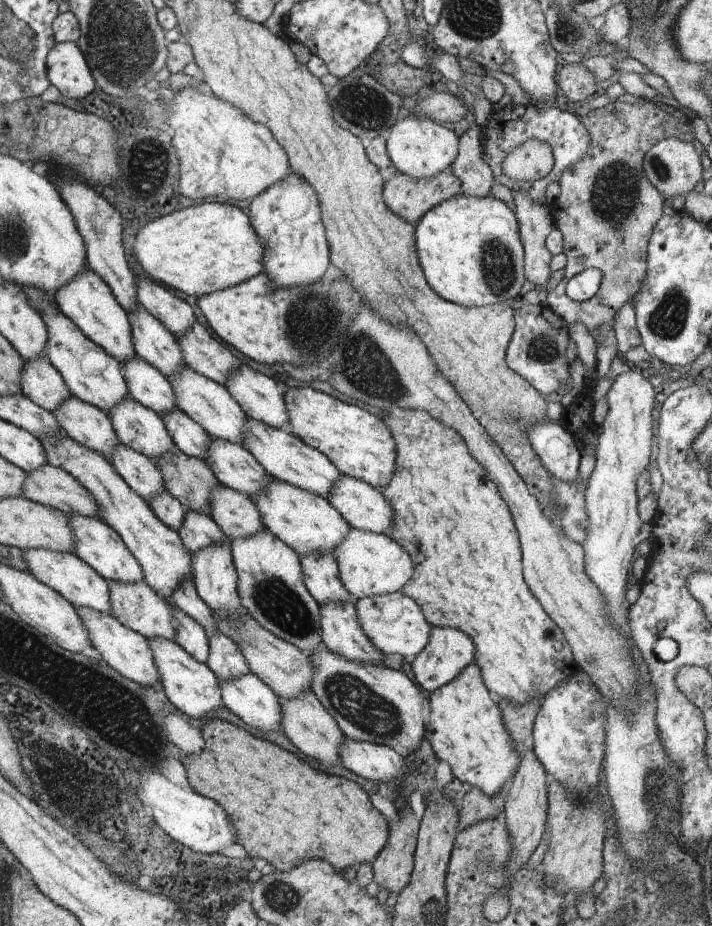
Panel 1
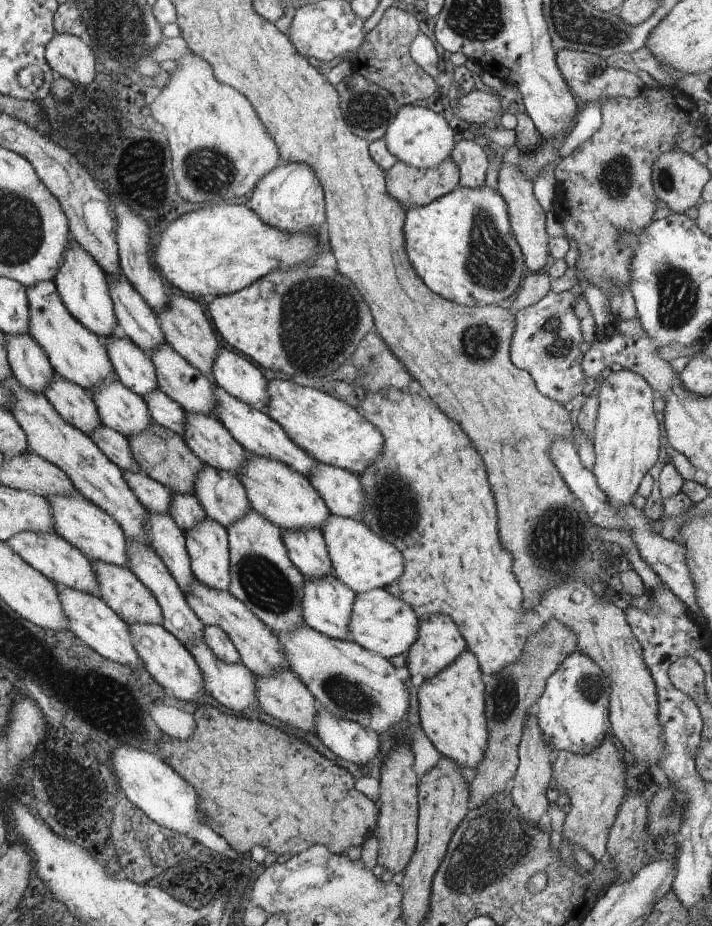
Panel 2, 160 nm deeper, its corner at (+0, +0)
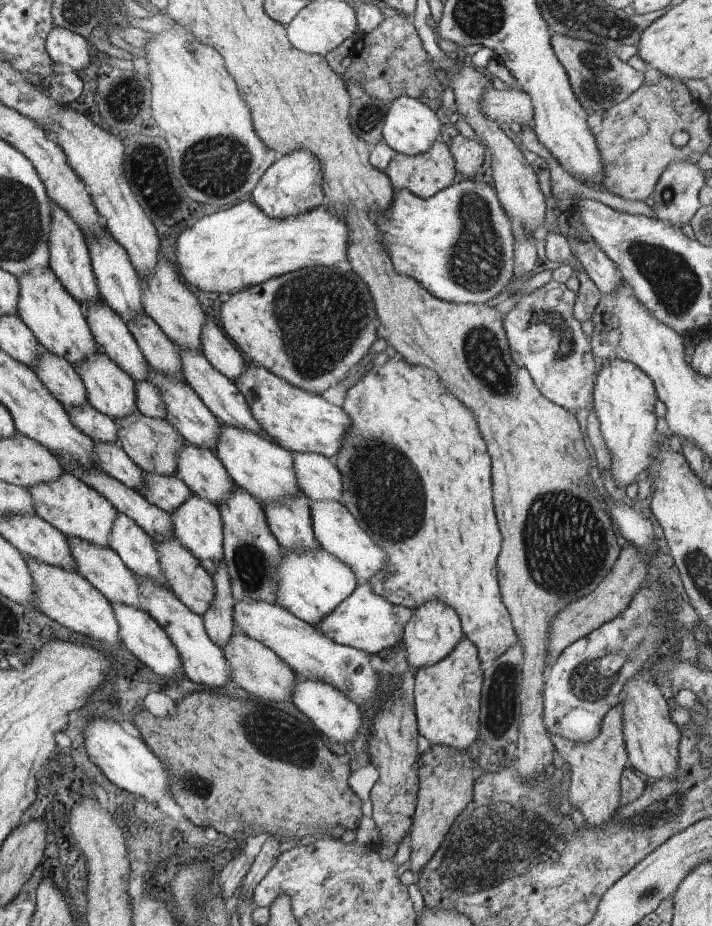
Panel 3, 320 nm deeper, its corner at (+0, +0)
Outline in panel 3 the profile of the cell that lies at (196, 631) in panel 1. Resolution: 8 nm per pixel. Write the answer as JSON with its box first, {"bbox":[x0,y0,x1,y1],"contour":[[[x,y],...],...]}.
{"bbox":[108,511,168,588],"contour":[[[117,511],[108,544],[135,575],[151,578],[168,588],[152,538],[127,514]]]}

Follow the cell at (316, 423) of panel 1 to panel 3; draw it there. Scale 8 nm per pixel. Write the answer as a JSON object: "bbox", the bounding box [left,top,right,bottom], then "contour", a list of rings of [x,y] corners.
{"bbox":[237,362,351,459],"contour":[[[254,362],[237,378],[239,390],[246,396],[251,413],[265,430],[266,436],[290,452],[311,452],[334,459],[342,440],[351,427],[345,409],[328,403],[320,395],[294,388],[275,372]]]}

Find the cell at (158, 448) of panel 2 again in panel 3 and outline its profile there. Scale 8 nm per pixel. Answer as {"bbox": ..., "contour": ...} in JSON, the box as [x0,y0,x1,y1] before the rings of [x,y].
{"bbox":[114,409,185,475],"contour":[[[136,409],[132,414],[114,420],[118,443],[143,472],[159,475],[176,474],[179,450],[185,445],[183,435],[163,417],[149,417]]]}

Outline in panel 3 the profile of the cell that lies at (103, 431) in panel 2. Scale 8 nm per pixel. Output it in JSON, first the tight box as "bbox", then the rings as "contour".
{"bbox":[67,403,118,443],"contour":[[[90,403],[80,407],[67,407],[67,413],[78,430],[88,435],[93,442],[104,441],[114,443],[118,441],[117,428],[111,416],[96,410]]]}

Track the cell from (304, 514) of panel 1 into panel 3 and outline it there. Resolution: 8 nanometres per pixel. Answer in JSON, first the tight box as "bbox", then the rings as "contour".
{"bbox":[215,423,302,506],"contour":[[[226,423],[219,424],[219,437],[215,444],[215,455],[226,467],[235,486],[247,490],[261,506],[284,497],[302,493],[293,467],[292,453],[268,436],[263,437],[256,431],[241,429]]]}

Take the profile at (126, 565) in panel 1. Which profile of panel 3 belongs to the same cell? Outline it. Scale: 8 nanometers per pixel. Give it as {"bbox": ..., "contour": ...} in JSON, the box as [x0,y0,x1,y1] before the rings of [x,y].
{"bbox":[29,472,117,547],"contour":[[[63,472],[62,476],[50,482],[29,486],[35,514],[40,515],[46,522],[63,531],[67,537],[78,537],[100,546],[110,547],[108,537],[117,513],[115,507],[108,502],[95,488],[88,486],[83,479]]]}

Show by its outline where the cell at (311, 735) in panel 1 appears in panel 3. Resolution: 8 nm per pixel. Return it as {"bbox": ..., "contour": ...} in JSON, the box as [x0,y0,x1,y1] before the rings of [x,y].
{"bbox":[222,629,295,702],"contour":[[[236,629],[222,649],[227,657],[228,666],[231,667],[231,680],[236,682],[240,688],[268,702],[282,702],[284,698],[291,700],[292,689],[295,685],[295,672],[270,647],[264,646],[264,643]]]}

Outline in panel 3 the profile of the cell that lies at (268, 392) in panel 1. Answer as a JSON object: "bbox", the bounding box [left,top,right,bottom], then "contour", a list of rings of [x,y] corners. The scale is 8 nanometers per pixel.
{"bbox":[201,317,245,383],"contour":[[[208,317],[203,326],[201,350],[216,370],[236,383],[245,369],[244,360],[226,335],[223,328],[212,317]]]}

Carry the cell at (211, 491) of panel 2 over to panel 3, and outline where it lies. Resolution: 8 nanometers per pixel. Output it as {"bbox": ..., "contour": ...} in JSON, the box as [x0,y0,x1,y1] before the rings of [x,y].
{"bbox":[176,440,235,506],"contour":[[[187,440],[179,450],[176,474],[192,493],[208,499],[216,506],[227,501],[227,496],[235,486],[226,467],[212,450],[193,445]]]}

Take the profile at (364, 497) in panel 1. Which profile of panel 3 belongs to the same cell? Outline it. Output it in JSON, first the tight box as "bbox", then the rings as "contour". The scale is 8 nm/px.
{"bbox":[292,451,343,501],"contour":[[[292,451],[296,480],[302,493],[310,501],[338,501],[343,484],[340,471],[332,459],[311,452]]]}

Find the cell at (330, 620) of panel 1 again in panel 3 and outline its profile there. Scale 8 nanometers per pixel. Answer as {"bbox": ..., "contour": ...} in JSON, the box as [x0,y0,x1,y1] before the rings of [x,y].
{"bbox":[275,546,360,626],"contour":[[[281,546],[281,555],[275,564],[279,579],[277,604],[314,626],[360,585],[351,566],[333,557],[320,546],[315,549]]]}

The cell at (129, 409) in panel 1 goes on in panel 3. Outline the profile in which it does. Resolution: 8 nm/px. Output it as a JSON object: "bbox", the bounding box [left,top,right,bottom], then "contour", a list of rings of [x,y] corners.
{"bbox":[78,351,137,420],"contour":[[[96,351],[86,357],[79,364],[78,373],[86,387],[87,402],[96,410],[116,420],[132,414],[137,409],[133,378],[106,353]]]}

